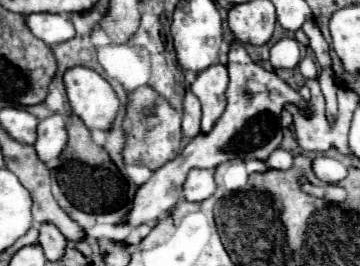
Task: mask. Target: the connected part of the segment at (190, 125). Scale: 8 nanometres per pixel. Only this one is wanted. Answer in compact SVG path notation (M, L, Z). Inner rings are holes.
M186 90L184 96L182 134L188 138L196 138L196 134L200 134L200 100L192 94L192 90Z

